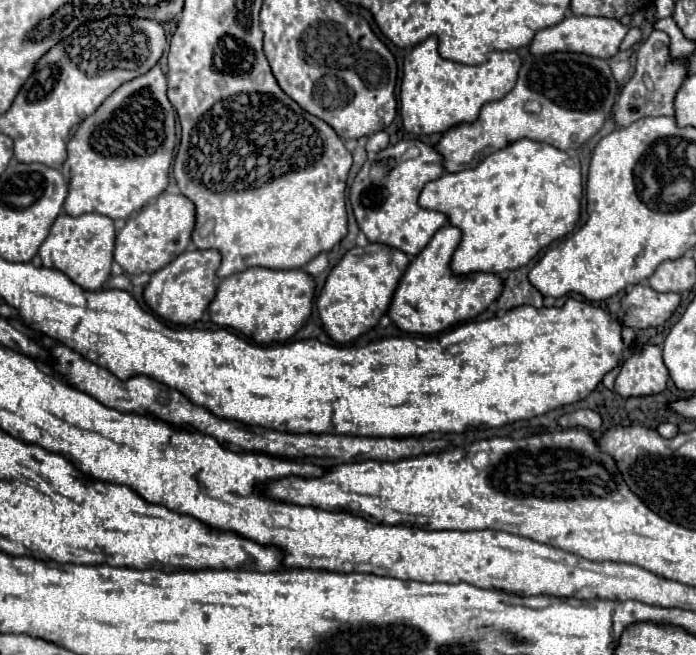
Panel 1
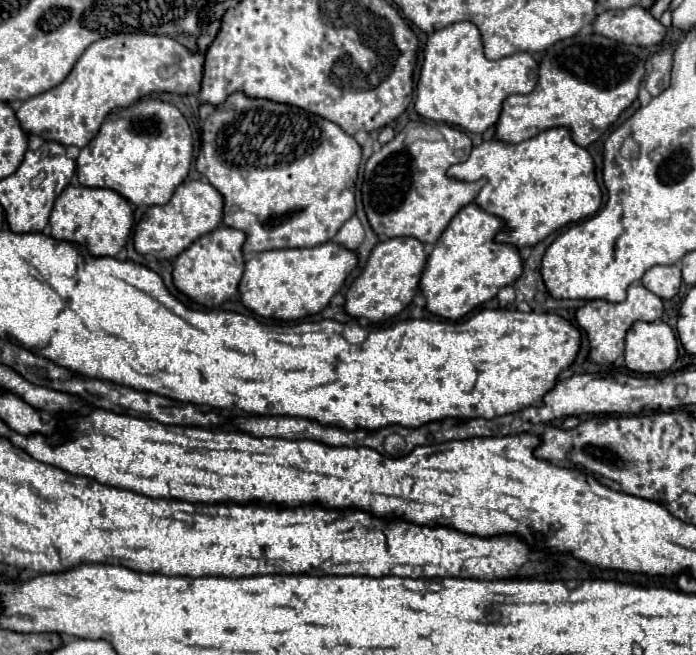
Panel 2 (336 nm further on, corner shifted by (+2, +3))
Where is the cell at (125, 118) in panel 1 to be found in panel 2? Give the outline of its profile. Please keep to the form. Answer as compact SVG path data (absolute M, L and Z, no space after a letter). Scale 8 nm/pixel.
M140 100L124 110L114 110L96 138L80 150L76 174L82 186L110 188L136 206L166 204L190 172L192 132L182 112L162 100Z

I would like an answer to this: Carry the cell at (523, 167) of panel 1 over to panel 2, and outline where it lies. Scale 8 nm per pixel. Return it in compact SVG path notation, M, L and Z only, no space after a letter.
M550 128L540 132L538 136L524 140L520 144L508 144L502 142L498 138L486 140L480 146L476 146L470 154L470 158L466 162L454 164L448 168L448 176L468 182L468 180L478 180L478 178L486 178L486 186L480 190L476 204L480 208L484 208L490 214L500 216L506 222L506 230L500 232L496 236L498 242L512 242L518 244L520 248L524 246L534 246L540 240L544 240L548 234L556 232L558 228L578 222L582 218L594 216L598 212L598 208L602 206L602 190L596 182L596 174L594 174L594 160L588 154L586 148L578 146L572 140L572 132L568 128Z

